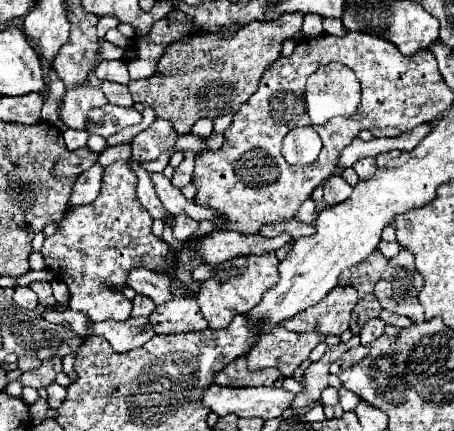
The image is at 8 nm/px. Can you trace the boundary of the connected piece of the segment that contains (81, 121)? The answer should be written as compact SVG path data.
M79 86L75 90L67 90L59 118L75 130L89 130L89 110L101 108L107 104L107 98L99 88Z

